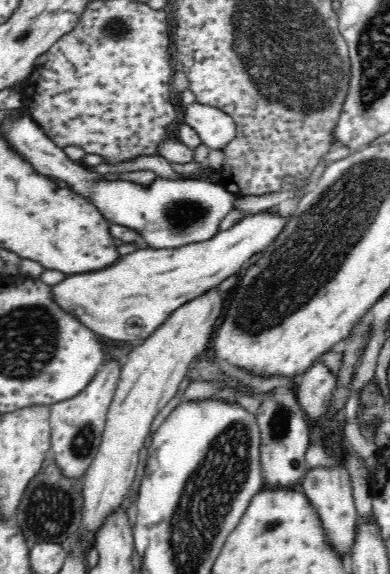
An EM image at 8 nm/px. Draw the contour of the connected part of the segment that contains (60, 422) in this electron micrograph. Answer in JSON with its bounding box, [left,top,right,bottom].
[50,359,121,480]

